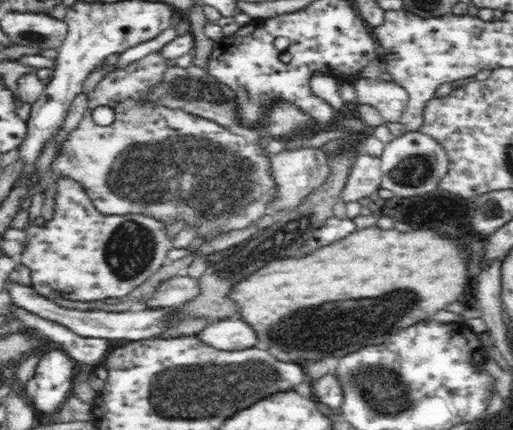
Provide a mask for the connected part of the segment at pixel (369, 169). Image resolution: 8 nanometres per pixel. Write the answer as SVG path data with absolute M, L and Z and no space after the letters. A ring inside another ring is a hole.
M357 153L349 169L345 188L341 191L340 200L351 204L369 198L381 188L381 176L379 158Z

